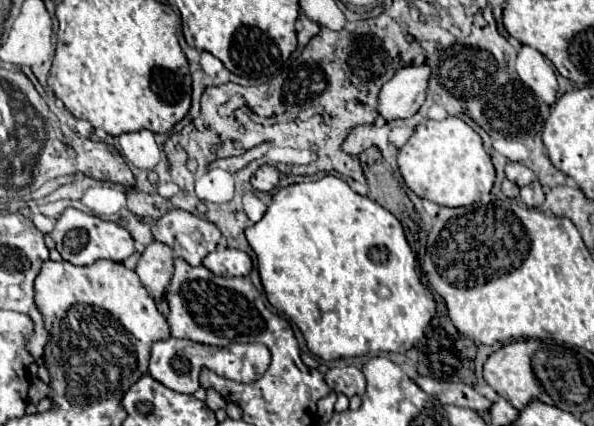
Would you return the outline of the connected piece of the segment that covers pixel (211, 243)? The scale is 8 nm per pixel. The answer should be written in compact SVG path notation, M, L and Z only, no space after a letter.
M172 209L160 217L152 227L152 235L156 241L170 245L174 257L190 265L200 265L202 259L216 249L220 239L220 231L214 223L182 209Z

